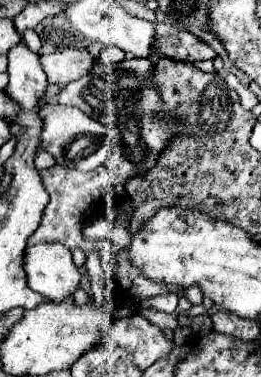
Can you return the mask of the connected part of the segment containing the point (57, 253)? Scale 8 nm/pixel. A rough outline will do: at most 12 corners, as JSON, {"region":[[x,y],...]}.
{"region":[[59,242],[27,246],[31,290],[69,298],[81,280],[71,250]]}

